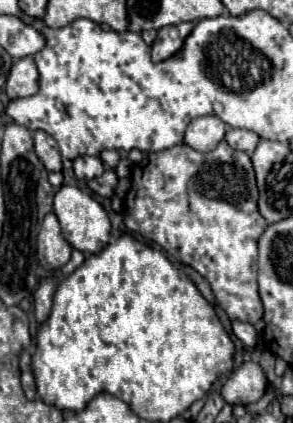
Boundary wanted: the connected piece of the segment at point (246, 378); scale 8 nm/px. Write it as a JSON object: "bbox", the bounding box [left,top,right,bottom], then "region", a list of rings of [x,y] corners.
{"bbox":[221,361,267,405],"region":[[[245,361],[241,367],[237,367],[237,371],[229,375],[225,385],[221,387],[221,395],[231,405],[235,403],[247,405],[259,401],[265,389],[267,389],[267,377],[261,365],[255,361]]]}

